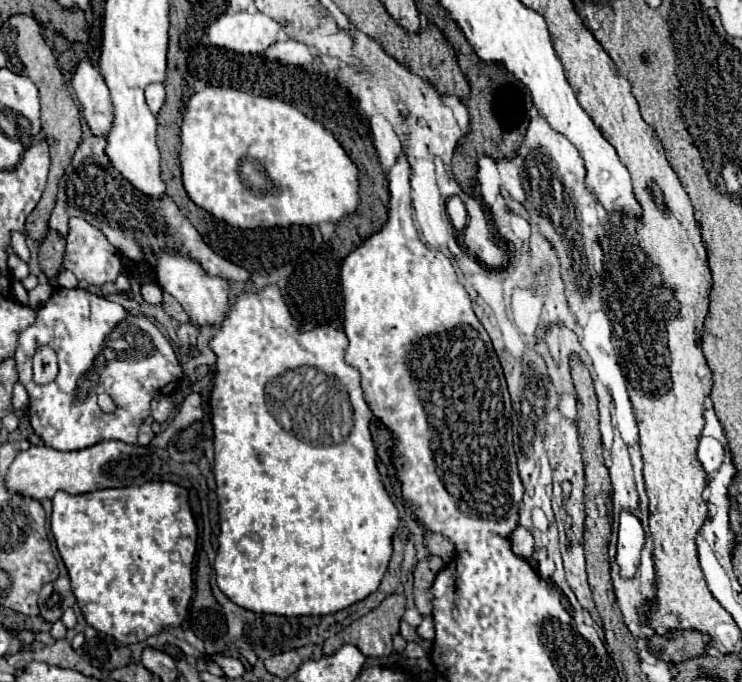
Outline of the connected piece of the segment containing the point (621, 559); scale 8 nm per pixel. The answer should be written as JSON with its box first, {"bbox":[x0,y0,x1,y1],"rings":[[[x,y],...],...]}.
{"bbox":[617,511,645,577],"rings":[[[623,511],[619,517],[619,541],[617,541],[617,565],[623,577],[633,577],[639,567],[639,555],[645,545],[645,531],[631,511]]]}

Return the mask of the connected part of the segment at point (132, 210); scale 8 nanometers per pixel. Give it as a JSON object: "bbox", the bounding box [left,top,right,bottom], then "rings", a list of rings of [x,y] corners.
{"bbox":[49,135,249,281],"rings":[[[91,135],[83,137],[83,141],[79,143],[73,155],[71,167],[65,169],[65,175],[61,179],[61,193],[57,195],[57,203],[49,219],[51,229],[59,231],[61,235],[67,235],[69,219],[83,217],[87,223],[103,231],[107,241],[111,241],[111,245],[115,245],[119,251],[123,251],[131,259],[143,261],[143,253],[147,251],[153,253],[155,249],[163,249],[163,247],[171,251],[175,249],[175,245],[179,245],[179,249],[189,257],[193,257],[195,261],[199,261],[209,275],[221,275],[227,281],[249,279],[249,273],[243,267],[237,267],[231,261],[215,255],[199,237],[195,227],[191,231],[191,223],[187,221],[187,217],[183,217],[183,213],[173,203],[173,199],[169,197],[165,201],[145,199],[143,193],[139,193],[129,181],[125,181],[109,165],[109,159],[103,151],[105,143],[107,141],[103,137],[93,139]]]}

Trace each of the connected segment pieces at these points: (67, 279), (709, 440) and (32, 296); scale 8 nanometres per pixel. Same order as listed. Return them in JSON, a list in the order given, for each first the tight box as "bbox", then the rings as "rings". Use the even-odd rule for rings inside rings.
[{"bbox":[57,270,78,289],"rings":[[[64,270],[62,273],[60,273],[57,277],[57,283],[60,287],[63,287],[65,289],[75,289],[78,288],[78,280],[68,270]]]},{"bbox":[697,437,725,475],"rings":[[[701,437],[701,439],[699,439],[697,457],[699,457],[703,469],[711,475],[711,473],[715,473],[715,469],[719,469],[719,465],[723,463],[725,447],[723,447],[717,439],[713,439],[713,437]]]},{"bbox":[29,283,53,309],"rings":[[[49,283],[37,285],[35,289],[29,291],[29,305],[31,305],[33,309],[39,309],[39,307],[51,297],[51,293],[53,293],[53,287],[51,287]]]}]

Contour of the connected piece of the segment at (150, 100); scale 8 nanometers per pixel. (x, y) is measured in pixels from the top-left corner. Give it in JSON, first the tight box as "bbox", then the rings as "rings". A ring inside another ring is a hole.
{"bbox":[145,83,165,113],"rings":[[[151,83],[147,89],[145,89],[145,99],[147,99],[147,105],[153,113],[157,113],[163,103],[165,103],[165,87],[163,83]]]}

